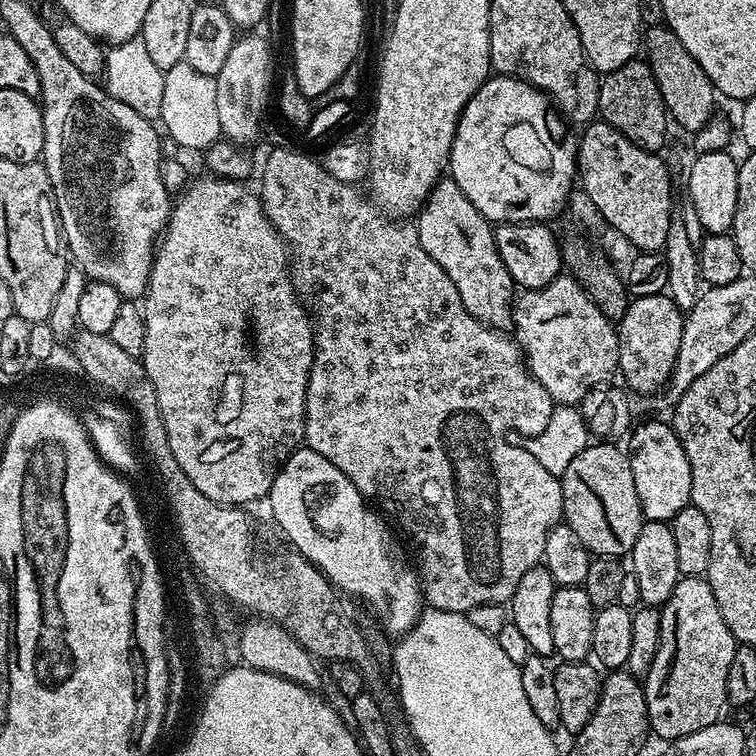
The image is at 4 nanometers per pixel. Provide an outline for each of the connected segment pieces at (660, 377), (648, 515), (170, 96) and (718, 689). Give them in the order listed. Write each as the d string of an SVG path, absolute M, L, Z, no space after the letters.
M667 294L658 296L637 296L629 303L626 314L620 321L616 330L618 338L618 372L624 375L624 380L636 392L652 392L663 389L668 383L676 359L678 358L678 346L682 346L682 326L685 313L679 308Z
M648 420L631 429L632 448L630 447L630 470L634 474L634 490L638 490L638 502L644 512L645 520L671 522L678 510L685 508L692 498L692 479L690 462L682 442L671 423Z
M179 64L178 66L170 66L170 70L164 73L165 85L163 87L163 97L162 97L162 106L159 117L159 123L162 125L164 123L163 131L166 133L168 131L168 136L173 140L176 144L181 144L184 148L197 148L197 150L203 150L209 148L215 140L221 139L222 133L220 130L220 123L218 122L218 94L216 93L216 82L215 79L211 76L207 76L206 74L198 74L198 70L194 70L194 66L190 66L189 64Z
M681 576L674 586L674 594L660 608L660 641L658 654L654 654L654 666L643 677L644 697L648 707L648 727L653 737L661 736L664 742L681 740L706 726L717 723L728 704L726 674L730 674L730 662L738 645L732 631L718 610L714 590L710 590L704 576Z

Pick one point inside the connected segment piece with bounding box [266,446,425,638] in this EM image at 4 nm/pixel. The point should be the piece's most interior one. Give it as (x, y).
(328, 521)

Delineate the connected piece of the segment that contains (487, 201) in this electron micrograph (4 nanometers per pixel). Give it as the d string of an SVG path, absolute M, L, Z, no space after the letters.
M493 75L484 81L483 86L474 94L474 98L470 98L470 102L466 102L466 106L460 115L460 121L456 127L454 134L454 142L452 143L452 152L448 155L450 165L450 179L458 182L458 186L462 190L462 194L466 194L466 198L470 198L470 202L474 202L474 206L486 217L489 222L499 222L501 224L527 224L529 222L548 222L551 216L559 210L560 207L569 203L570 197L573 195L574 189L571 184L578 176L576 166L576 144L573 141L564 140L565 121L562 119L555 107L550 106L550 101L545 92L540 92L532 84L528 84L525 80L520 80L517 76Z

